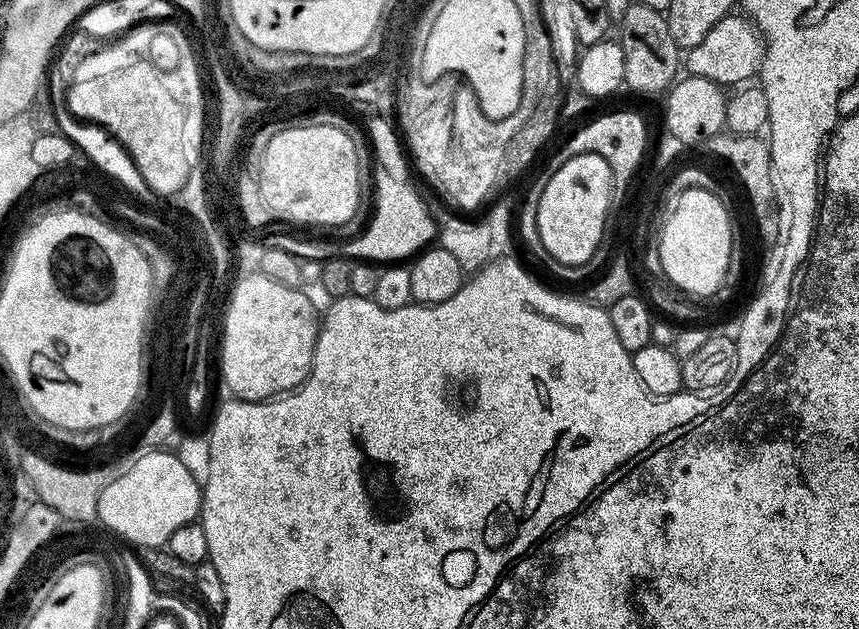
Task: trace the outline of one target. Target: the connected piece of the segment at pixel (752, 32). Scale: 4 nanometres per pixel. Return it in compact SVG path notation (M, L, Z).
M729 14L726 18L722 18L722 22L716 23L714 26L714 30L710 30L710 34L706 34L706 38L702 38L702 42L698 42L698 46L694 46L693 48L687 49L686 52L686 68L691 75L697 76L698 78L710 78L715 82L715 84L721 85L721 86L729 86L728 84L736 84L735 86L743 85L745 82L743 80L748 80L757 75L760 70L760 64L764 60L764 53L766 51L766 44L765 41L762 39L755 23L751 19L745 18L743 15L736 16L737 14Z

